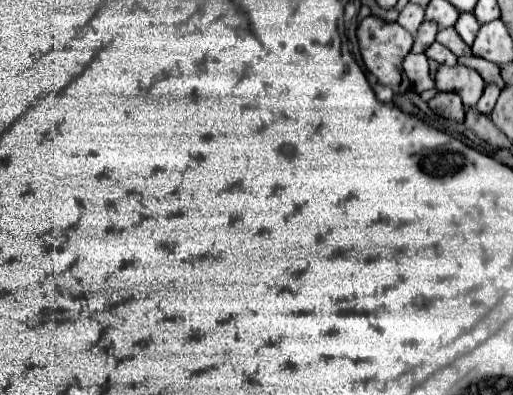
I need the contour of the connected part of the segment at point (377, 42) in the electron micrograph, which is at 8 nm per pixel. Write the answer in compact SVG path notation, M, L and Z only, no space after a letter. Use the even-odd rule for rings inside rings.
M366 17L360 25L358 25L358 43L360 43L360 53L362 53L362 59L368 67L368 71L378 79L378 83L382 85L388 85L394 89L394 93L402 93L408 89L408 79L402 71L402 59L410 53L412 49L412 35L400 27L398 23L386 23L378 17Z

